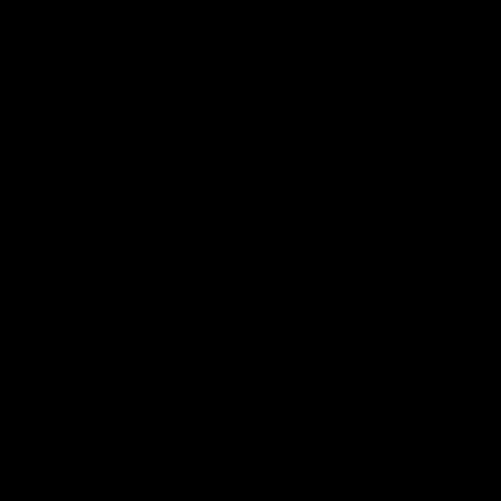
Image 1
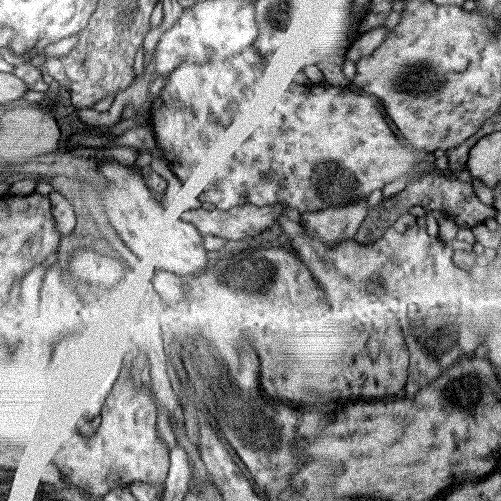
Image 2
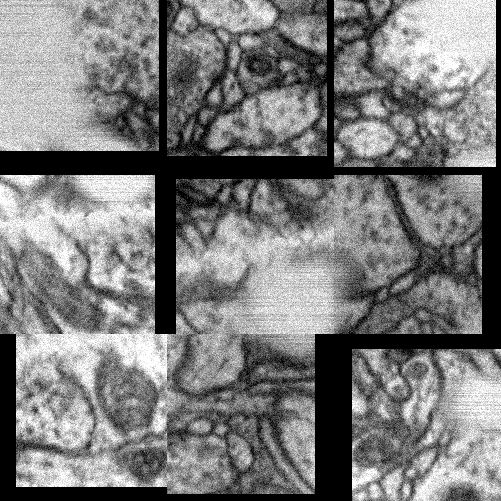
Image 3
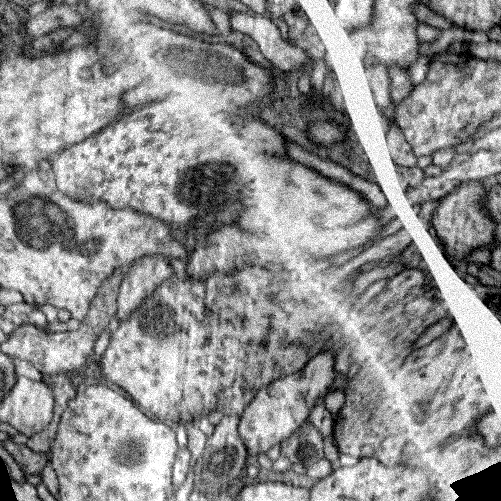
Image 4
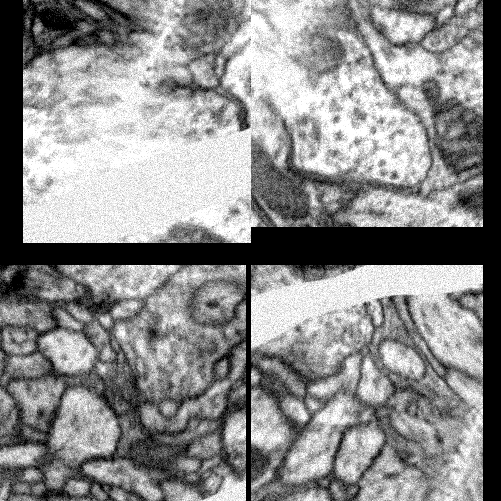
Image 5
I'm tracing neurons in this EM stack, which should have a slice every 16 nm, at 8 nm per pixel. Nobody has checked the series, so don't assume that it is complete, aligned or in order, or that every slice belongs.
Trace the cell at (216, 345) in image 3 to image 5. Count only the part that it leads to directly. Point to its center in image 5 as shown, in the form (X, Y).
(86, 424)

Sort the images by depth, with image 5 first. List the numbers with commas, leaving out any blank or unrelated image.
5, 2, 3, 4

